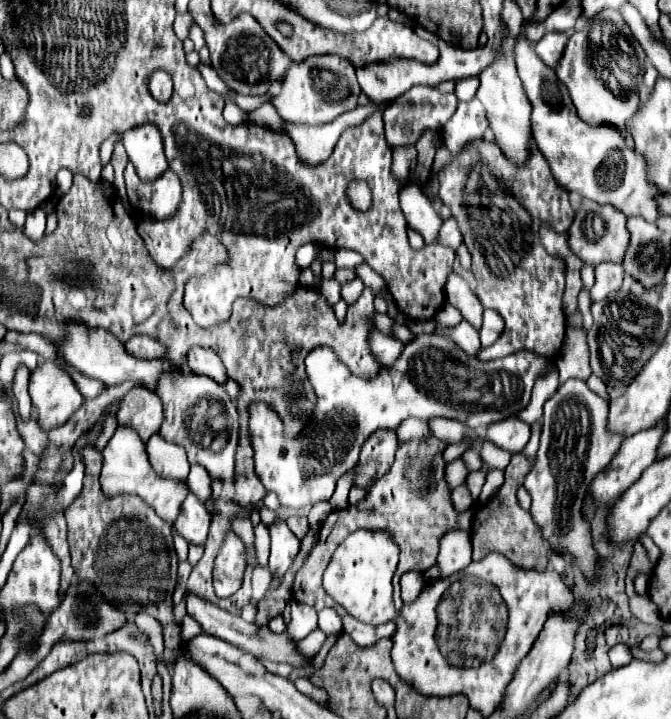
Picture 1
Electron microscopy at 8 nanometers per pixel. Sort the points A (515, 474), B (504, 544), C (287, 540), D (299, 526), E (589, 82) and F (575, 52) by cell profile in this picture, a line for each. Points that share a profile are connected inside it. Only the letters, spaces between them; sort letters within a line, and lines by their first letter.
A B
C
D
E F

